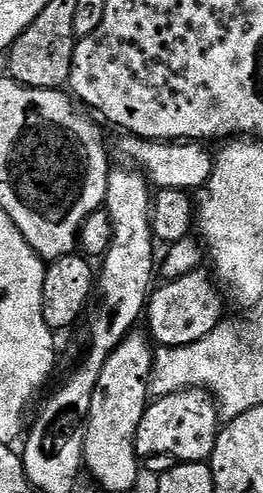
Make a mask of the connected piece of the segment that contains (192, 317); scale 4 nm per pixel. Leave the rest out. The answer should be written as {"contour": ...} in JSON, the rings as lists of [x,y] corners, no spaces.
{"contour":[[[199,268],[179,278],[163,281],[163,286],[159,285],[151,293],[144,311],[144,322],[150,325],[149,337],[158,346],[196,344],[196,340],[204,340],[208,332],[212,332],[224,321],[223,291],[216,285],[215,279],[211,275],[210,279],[204,271],[205,269]]]}

